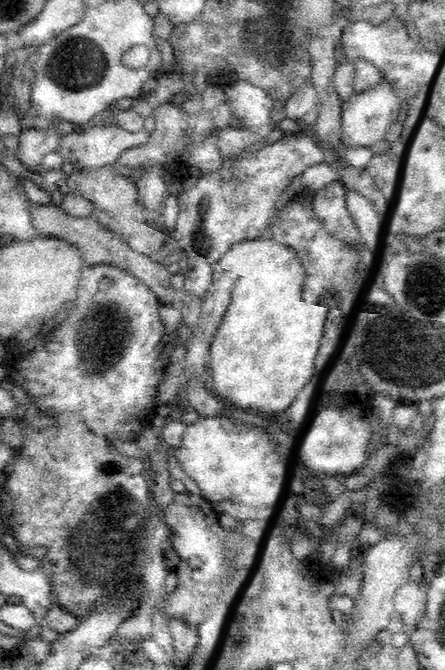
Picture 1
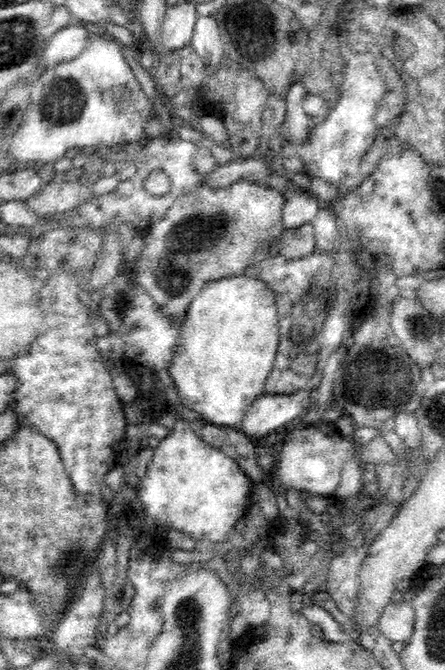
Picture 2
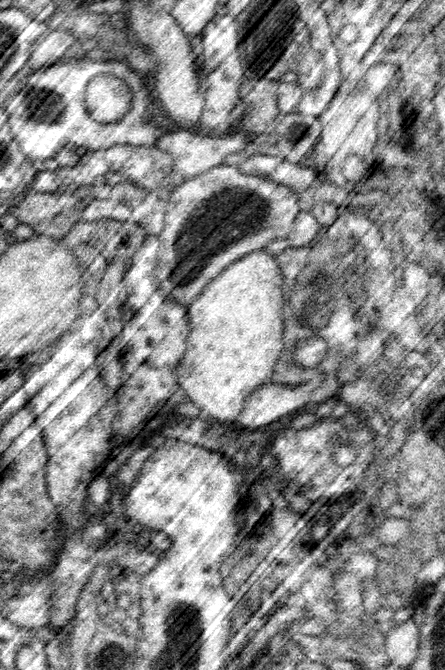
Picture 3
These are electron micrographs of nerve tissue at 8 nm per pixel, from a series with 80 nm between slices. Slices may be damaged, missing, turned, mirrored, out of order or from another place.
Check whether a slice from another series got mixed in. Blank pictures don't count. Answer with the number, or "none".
none

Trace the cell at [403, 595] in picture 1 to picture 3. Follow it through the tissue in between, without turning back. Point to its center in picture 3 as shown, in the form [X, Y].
[401, 642]

